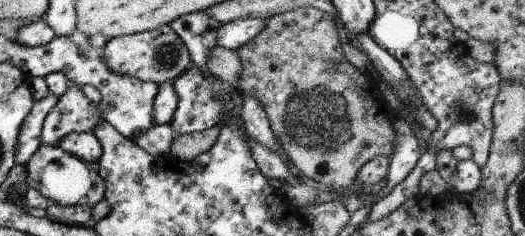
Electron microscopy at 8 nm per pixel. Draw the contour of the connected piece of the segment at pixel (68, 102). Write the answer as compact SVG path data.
M76 84L57 100L45 116L41 144L56 146L60 139L71 132L91 132L102 121L101 112Z

